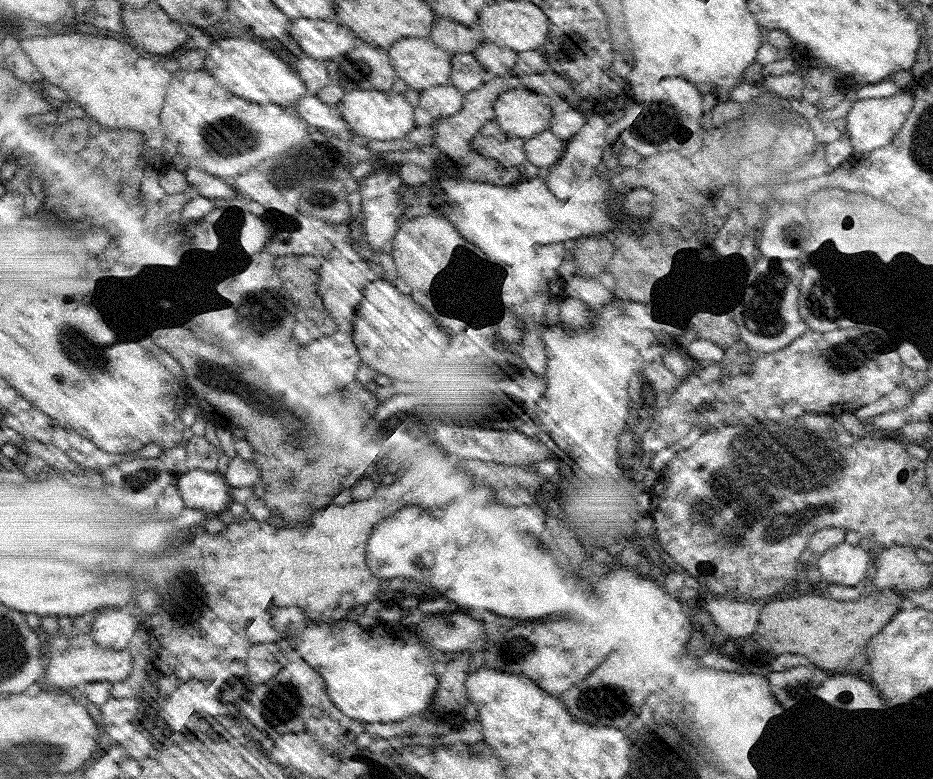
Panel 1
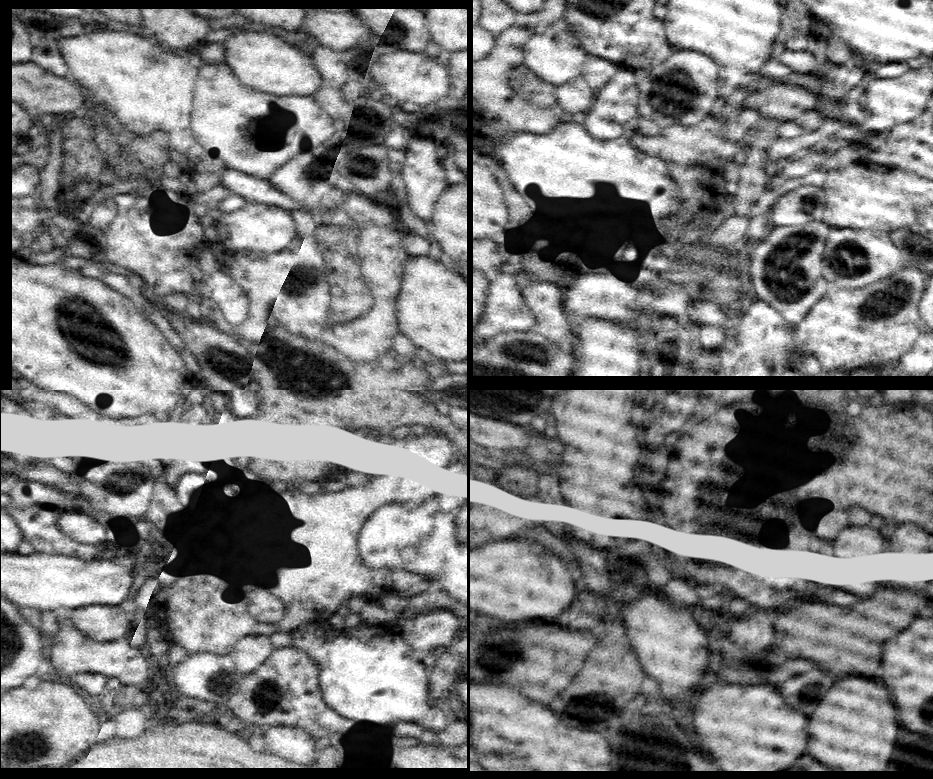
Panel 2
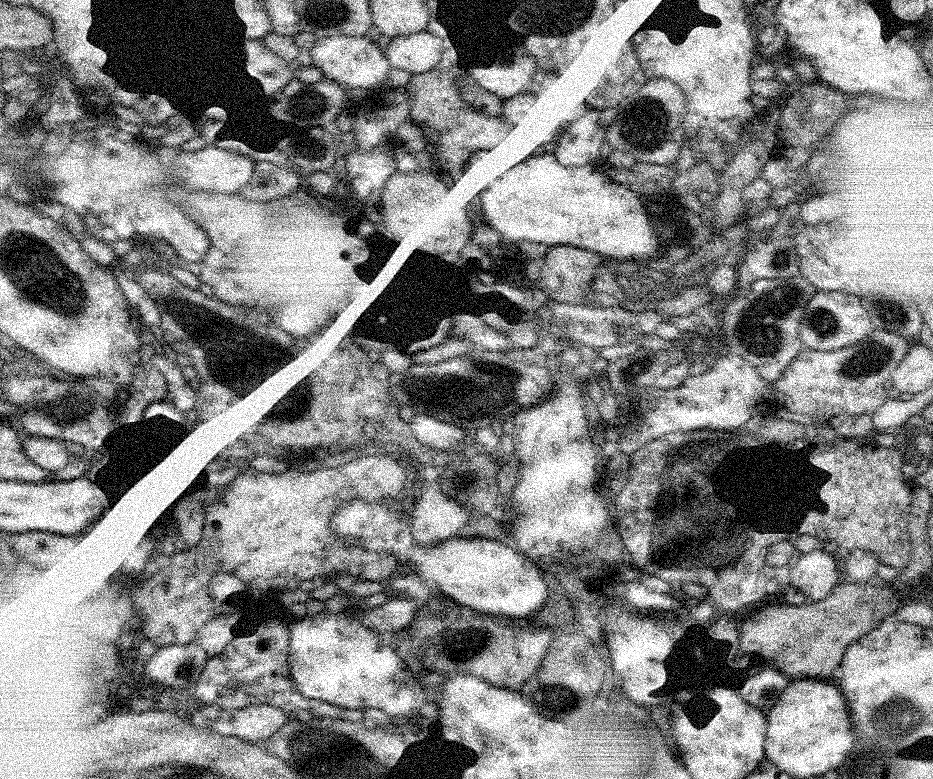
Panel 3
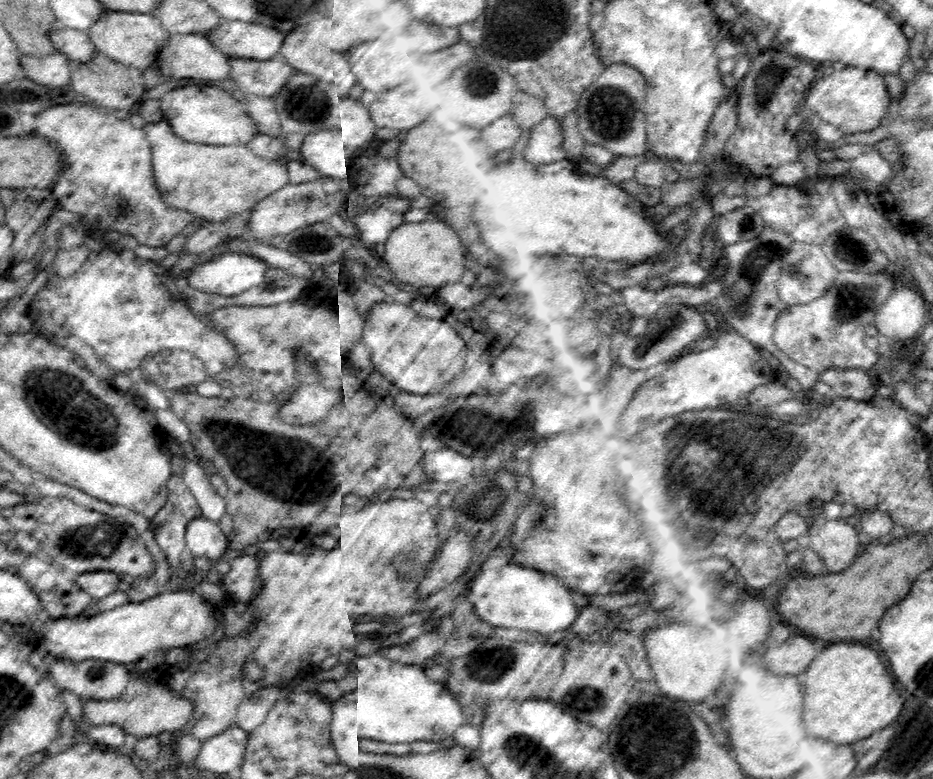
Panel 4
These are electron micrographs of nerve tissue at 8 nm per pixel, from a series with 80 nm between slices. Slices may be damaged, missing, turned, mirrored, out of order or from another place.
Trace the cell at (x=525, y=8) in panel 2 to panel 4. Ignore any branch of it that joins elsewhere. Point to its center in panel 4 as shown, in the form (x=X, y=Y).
(x=429, y=39)

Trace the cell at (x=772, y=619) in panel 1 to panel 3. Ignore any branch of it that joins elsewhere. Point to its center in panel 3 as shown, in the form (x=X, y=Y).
(x=803, y=641)

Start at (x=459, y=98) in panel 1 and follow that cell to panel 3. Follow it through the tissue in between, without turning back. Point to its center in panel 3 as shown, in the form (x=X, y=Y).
(x=419, y=52)

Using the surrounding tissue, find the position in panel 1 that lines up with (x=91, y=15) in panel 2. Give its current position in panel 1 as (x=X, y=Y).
(x=65, y=17)

